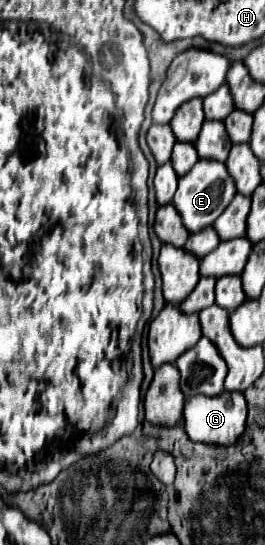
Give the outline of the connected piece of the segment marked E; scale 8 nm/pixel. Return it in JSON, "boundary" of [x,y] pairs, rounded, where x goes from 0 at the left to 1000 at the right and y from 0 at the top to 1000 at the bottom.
{"boundary":[[[747,295],[672,332],[672,347],[664,347],[664,358],[649,361],[649,376],[679,391],[694,417],[725,428],[725,424],[762,424],[770,417],[792,417],[830,398],[830,391],[860,380],[860,372],[883,365],[883,358],[891,358],[891,343],[883,343],[875,325],[860,321],[845,299]]]}

